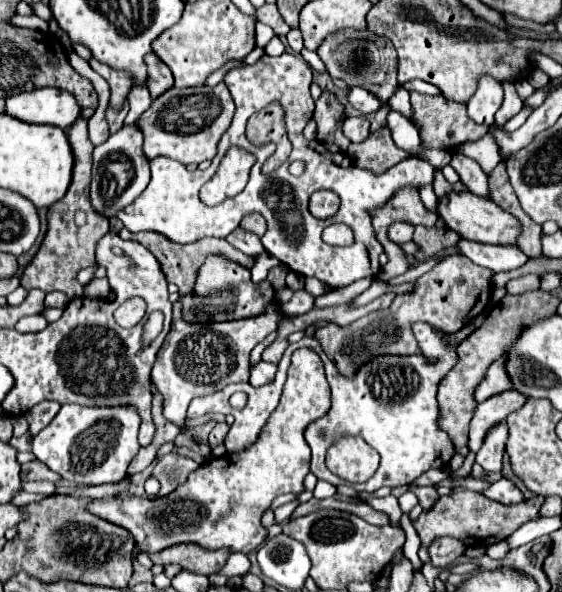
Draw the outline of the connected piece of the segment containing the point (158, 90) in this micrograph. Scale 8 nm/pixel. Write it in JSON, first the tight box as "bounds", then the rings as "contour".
{"bounds":[146,54,174,98],"contour":[[[148,54],[146,56],[146,64],[148,64],[148,90],[152,98],[158,98],[162,92],[166,92],[168,88],[174,86],[172,80],[172,72],[170,68],[156,56],[156,54]]]}

